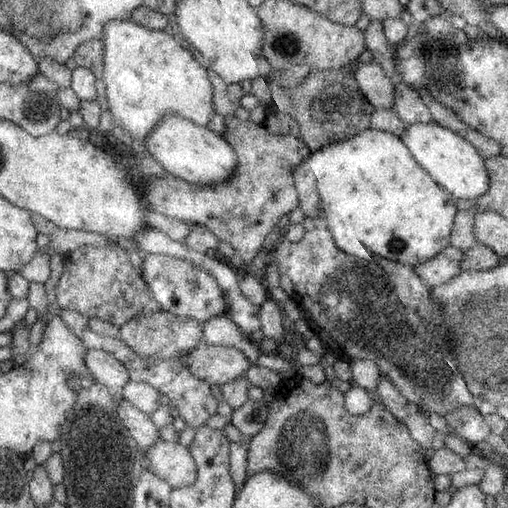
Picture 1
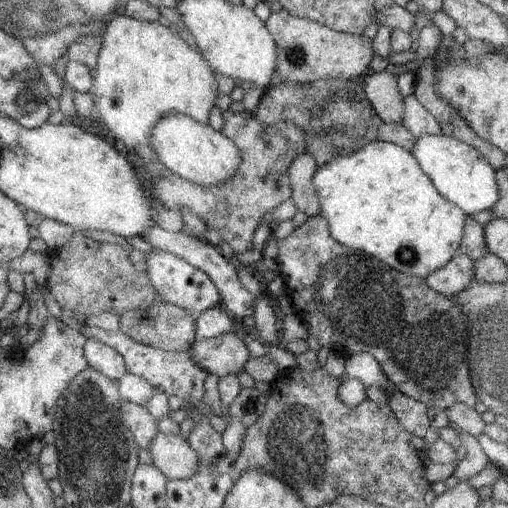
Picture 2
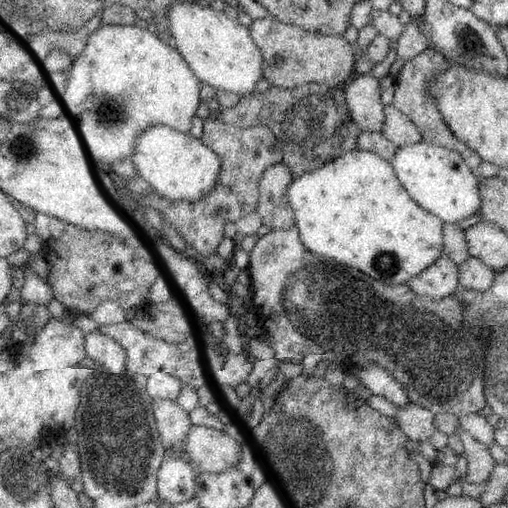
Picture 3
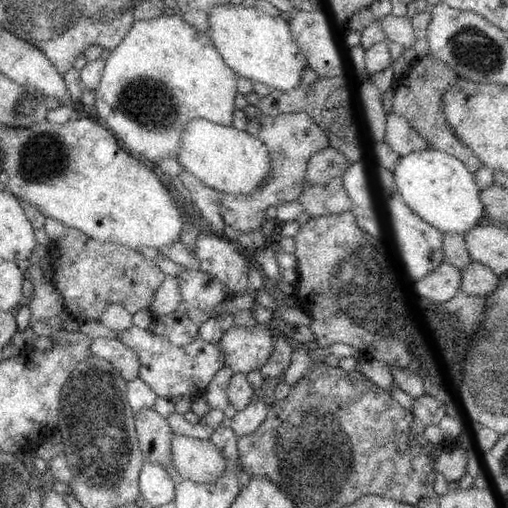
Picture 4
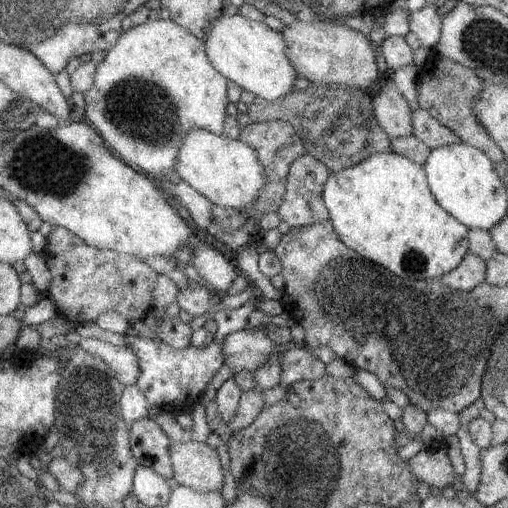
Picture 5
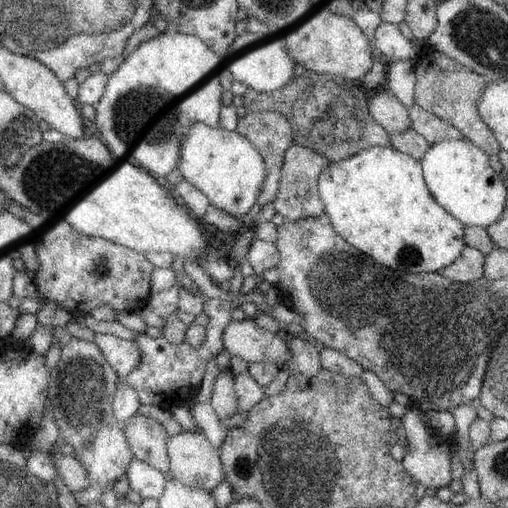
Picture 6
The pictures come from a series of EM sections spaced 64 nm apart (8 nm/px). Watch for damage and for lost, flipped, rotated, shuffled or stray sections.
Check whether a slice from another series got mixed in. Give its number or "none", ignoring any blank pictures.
none

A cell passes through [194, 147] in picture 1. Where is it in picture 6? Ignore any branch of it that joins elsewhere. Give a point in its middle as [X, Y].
[226, 167]

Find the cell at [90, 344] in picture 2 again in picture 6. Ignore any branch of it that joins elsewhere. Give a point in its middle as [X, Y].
[122, 356]

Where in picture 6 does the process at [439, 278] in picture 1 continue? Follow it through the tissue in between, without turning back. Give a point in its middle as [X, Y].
[468, 268]

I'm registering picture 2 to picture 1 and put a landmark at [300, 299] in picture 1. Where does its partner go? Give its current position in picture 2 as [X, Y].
[294, 290]

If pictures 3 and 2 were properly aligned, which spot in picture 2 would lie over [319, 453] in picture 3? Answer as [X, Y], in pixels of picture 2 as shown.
[321, 444]

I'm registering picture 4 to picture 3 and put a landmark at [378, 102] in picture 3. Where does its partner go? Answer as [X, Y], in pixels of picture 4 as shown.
[377, 106]

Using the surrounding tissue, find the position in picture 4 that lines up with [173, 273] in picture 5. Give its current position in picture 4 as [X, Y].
[181, 270]

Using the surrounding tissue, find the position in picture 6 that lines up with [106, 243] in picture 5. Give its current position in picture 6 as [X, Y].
[97, 232]

